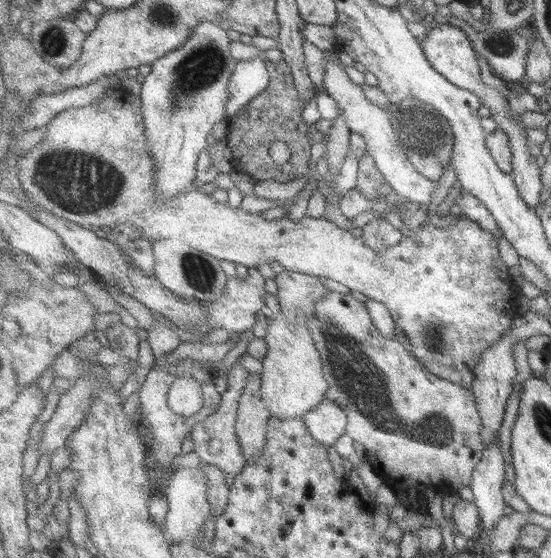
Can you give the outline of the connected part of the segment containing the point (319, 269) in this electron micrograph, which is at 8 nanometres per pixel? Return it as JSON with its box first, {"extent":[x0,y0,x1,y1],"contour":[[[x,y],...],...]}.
{"extent":[18,88,522,389],"contour":[[[112,88],[101,101],[60,112],[45,129],[43,139],[20,160],[18,172],[24,192],[40,208],[56,216],[96,231],[102,226],[116,228],[122,222],[132,222],[144,230],[150,240],[172,239],[187,242],[220,260],[228,260],[249,268],[264,264],[279,264],[290,272],[299,272],[318,278],[328,278],[344,284],[366,298],[383,303],[396,323],[396,340],[400,341],[416,358],[436,376],[471,389],[476,365],[483,352],[514,327],[522,314],[519,289],[506,274],[507,264],[500,254],[498,239],[475,221],[459,215],[455,224],[436,228],[426,224],[420,231],[411,231],[408,237],[384,251],[372,249],[362,237],[354,238],[350,230],[336,226],[326,216],[302,217],[290,220],[266,220],[242,208],[220,204],[201,189],[182,193],[172,201],[158,201],[156,193],[156,161],[148,148],[146,124],[143,119],[141,97],[123,88]]]}

